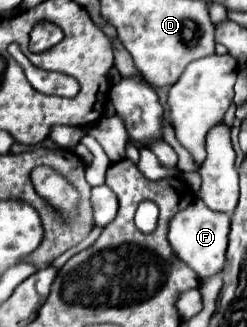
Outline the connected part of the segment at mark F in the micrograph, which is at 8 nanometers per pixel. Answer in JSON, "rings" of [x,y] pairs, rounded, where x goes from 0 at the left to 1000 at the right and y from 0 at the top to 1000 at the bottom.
{"rings":[[[789,612],[749,642],[717,648],[717,661],[700,661],[700,673],[684,679],[692,758],[757,813],[773,813],[806,838],[814,856],[862,844],[903,820],[911,771],[919,771],[919,716],[927,716],[919,654],[846,642],[814,612]]]}

